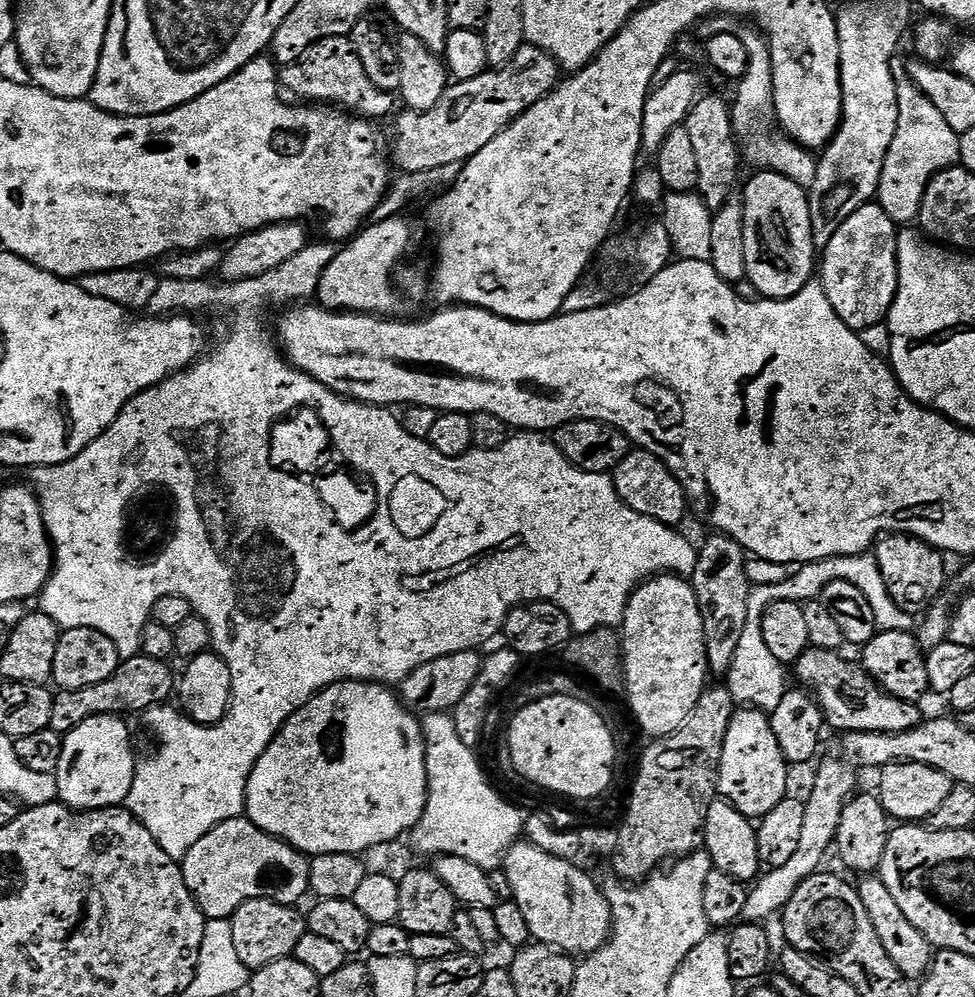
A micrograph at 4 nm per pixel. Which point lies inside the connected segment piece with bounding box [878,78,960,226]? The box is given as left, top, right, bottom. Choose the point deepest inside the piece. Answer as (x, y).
(923, 145)

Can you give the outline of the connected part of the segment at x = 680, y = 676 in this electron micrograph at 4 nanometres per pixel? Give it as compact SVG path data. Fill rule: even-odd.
M661 574L644 581L631 596L622 621L622 651L624 653L624 688L632 716L640 723L648 738L669 736L690 718L698 698L710 680L706 642L702 626L702 610L691 583L675 574Z

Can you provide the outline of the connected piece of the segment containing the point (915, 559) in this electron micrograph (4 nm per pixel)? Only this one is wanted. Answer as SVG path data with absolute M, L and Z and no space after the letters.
M890 534L875 545L874 555L892 601L902 611L923 614L941 599L945 557L925 540L919 540L917 536Z

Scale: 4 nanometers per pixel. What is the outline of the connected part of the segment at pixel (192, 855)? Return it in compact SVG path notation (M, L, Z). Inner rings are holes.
M235 816L232 820L224 820L211 828L198 842L192 844L192 849L183 853L182 867L184 881L196 899L196 904L209 921L227 921L242 906L251 900L273 900L289 906L299 905L299 900L309 895L308 865L309 857L293 848L291 844L271 836L258 827L253 820L244 816Z

